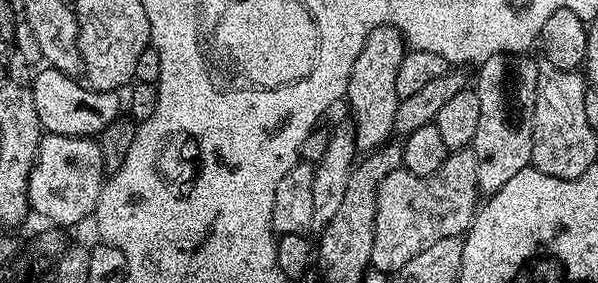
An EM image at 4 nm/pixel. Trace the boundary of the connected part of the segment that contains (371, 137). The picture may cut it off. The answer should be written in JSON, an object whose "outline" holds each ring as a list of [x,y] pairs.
{"outline":[[[376,26],[370,32],[366,44],[362,44],[362,52],[358,52],[358,60],[354,60],[354,68],[350,68],[350,80],[346,103],[352,109],[356,147],[362,152],[371,152],[386,144],[393,135],[395,114],[400,107],[398,96],[398,67],[402,65],[406,53],[403,34],[395,26]]]}

